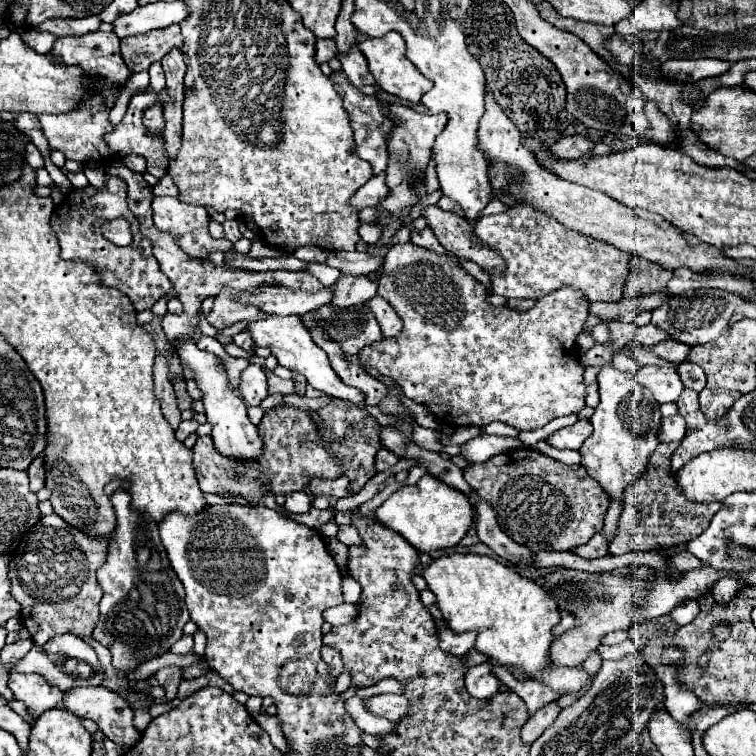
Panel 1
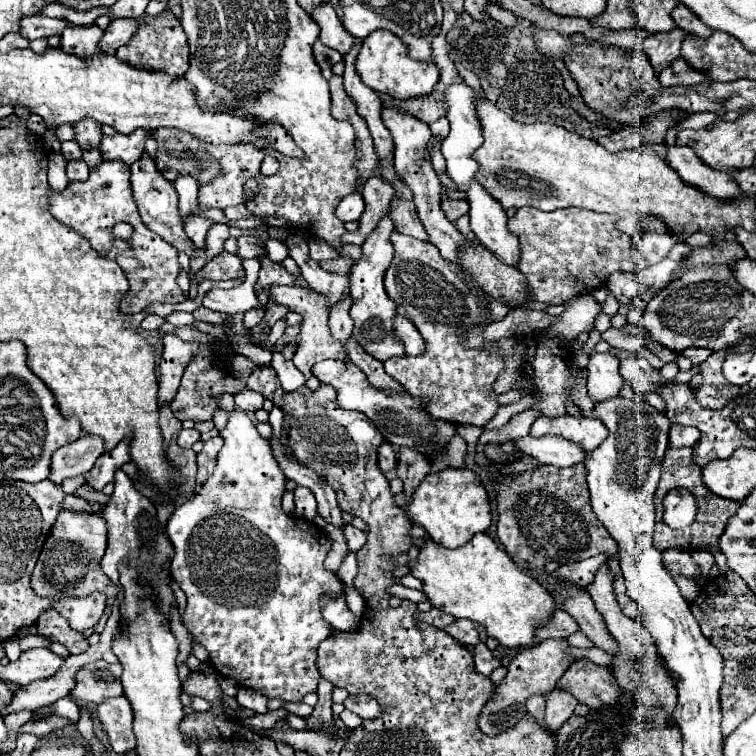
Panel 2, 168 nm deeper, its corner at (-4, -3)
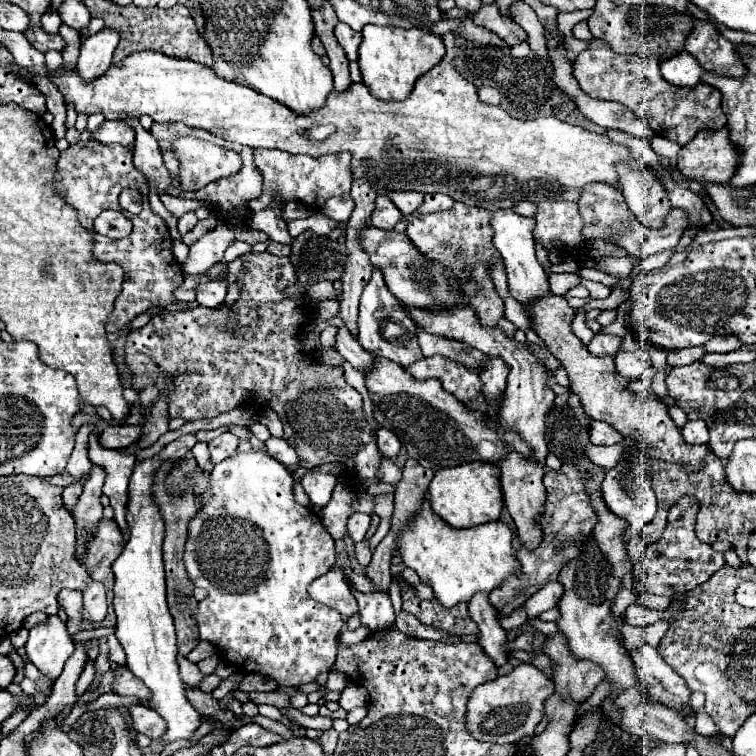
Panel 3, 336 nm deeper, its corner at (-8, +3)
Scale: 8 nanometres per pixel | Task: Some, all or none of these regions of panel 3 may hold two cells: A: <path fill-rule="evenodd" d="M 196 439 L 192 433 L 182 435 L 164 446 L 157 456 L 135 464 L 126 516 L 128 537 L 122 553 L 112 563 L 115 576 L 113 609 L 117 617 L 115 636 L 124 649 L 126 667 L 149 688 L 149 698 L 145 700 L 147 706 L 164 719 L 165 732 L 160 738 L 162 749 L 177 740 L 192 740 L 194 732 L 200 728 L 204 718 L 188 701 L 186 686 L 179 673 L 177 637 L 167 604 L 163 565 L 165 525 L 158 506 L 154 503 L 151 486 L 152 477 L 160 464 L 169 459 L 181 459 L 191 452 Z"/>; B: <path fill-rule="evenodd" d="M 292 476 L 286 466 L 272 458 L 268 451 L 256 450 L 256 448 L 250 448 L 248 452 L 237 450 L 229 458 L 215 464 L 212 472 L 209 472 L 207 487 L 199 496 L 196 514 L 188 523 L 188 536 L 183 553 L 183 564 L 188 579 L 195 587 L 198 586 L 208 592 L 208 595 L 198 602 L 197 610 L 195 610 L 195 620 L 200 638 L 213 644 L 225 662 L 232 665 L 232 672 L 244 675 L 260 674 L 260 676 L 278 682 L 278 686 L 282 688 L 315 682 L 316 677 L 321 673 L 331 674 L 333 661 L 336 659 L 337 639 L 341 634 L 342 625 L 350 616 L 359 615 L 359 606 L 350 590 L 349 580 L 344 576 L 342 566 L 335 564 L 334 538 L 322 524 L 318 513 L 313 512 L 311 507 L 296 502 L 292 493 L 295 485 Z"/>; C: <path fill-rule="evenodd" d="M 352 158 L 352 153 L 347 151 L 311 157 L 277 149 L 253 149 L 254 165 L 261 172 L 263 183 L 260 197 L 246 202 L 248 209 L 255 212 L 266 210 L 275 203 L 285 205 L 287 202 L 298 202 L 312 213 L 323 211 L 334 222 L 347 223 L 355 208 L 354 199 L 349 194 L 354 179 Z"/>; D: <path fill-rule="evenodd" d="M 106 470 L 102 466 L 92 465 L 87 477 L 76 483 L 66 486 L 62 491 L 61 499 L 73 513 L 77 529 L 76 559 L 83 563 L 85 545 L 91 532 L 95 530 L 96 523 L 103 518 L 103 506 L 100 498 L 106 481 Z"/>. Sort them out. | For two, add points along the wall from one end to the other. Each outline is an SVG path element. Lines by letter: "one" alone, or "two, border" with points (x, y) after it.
A: one
B: two, border (335, 564), (320, 575), (307, 588), (307, 592), (314, 599), (337, 611), (345, 620)
C: two, border (348, 194), (343, 193), (329, 198), (323, 205), (323, 210)
D: two, border (87, 477), (82, 483), (82, 490), (72, 512)

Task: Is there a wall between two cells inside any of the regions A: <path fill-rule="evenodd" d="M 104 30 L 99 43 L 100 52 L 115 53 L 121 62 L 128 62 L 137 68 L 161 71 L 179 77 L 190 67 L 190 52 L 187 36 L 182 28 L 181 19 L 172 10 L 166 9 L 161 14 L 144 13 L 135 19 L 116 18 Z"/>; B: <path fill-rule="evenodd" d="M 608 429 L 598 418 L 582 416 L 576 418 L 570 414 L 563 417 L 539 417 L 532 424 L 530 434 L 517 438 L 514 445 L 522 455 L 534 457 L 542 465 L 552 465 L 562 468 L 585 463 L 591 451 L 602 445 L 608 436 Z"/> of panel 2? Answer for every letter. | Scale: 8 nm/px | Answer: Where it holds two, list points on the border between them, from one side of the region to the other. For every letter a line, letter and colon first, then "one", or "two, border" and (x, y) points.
A: two, border (138, 20), (138, 27), (131, 37), (115, 52)
B: two, border (528, 435), (542, 436), (553, 434), (565, 437), (590, 451)

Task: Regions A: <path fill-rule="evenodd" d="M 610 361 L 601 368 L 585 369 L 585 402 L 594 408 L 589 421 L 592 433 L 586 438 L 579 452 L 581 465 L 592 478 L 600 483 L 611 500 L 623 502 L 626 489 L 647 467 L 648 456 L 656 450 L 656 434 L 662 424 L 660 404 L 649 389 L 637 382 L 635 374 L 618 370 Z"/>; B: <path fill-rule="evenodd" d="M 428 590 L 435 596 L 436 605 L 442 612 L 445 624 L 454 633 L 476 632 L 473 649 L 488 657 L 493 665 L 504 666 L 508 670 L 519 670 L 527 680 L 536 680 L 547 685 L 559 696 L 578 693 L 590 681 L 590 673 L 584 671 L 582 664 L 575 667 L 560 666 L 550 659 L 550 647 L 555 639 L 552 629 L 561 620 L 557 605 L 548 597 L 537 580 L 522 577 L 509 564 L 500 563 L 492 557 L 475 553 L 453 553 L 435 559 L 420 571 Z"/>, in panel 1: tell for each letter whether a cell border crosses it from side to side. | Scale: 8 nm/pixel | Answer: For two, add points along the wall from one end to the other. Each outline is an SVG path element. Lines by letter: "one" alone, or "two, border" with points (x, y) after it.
A: two, border (599, 368), (596, 376), (598, 404), (595, 408)
B: one

